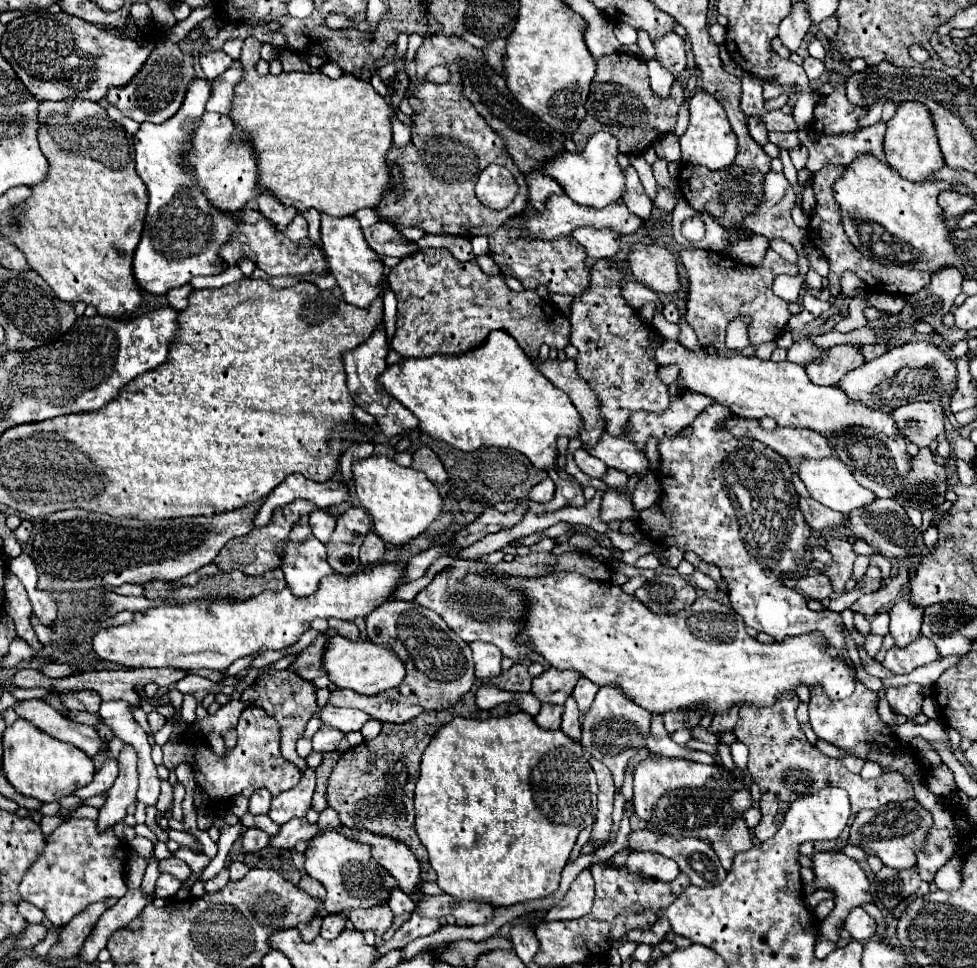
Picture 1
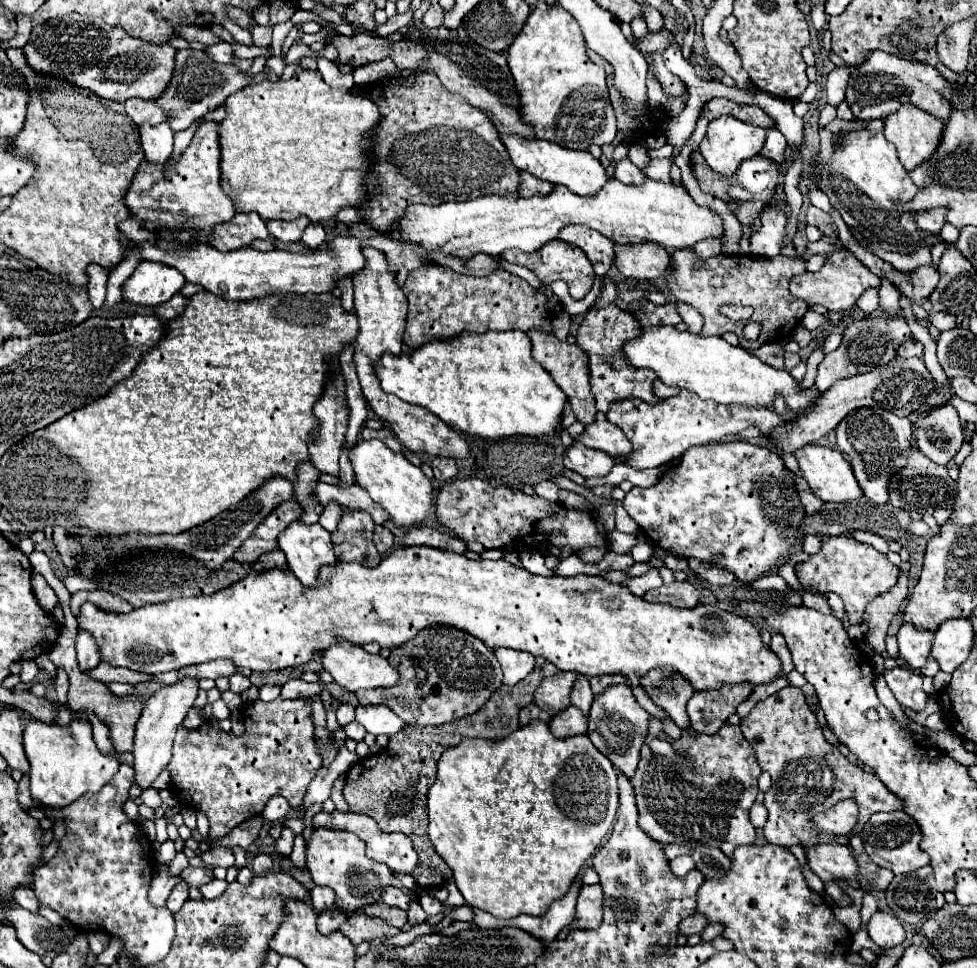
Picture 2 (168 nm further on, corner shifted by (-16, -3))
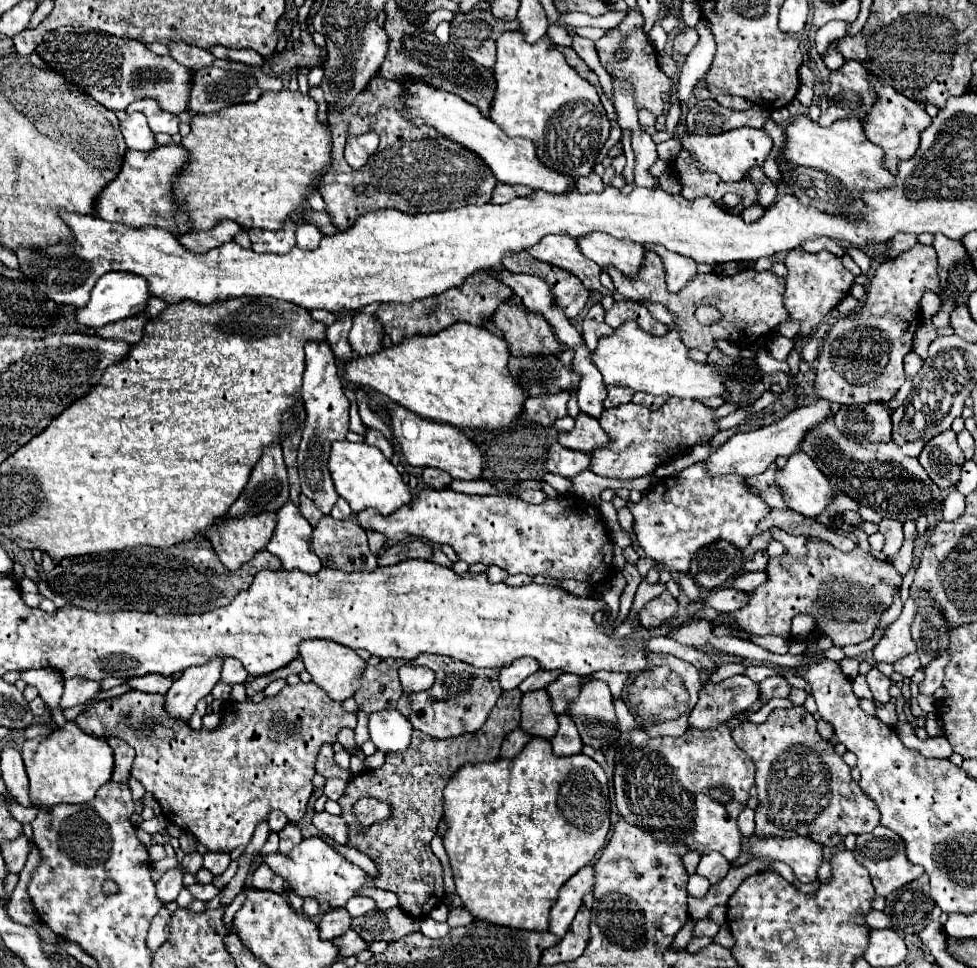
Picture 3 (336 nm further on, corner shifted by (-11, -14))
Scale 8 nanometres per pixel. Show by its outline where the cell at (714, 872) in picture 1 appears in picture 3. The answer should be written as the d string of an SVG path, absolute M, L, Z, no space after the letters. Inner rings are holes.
M719 852L701 856L701 862L697 866L697 874L707 878L711 882L711 886L715 886L721 878L725 878L727 872L729 872L729 862Z

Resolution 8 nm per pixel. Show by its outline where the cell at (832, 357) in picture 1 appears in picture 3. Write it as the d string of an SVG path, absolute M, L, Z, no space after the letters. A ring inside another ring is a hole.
M915 244L911 250L903 252L891 262L883 262L869 286L867 298L859 312L853 312L845 318L839 318L823 338L817 366L815 366L815 392L819 398L829 400L833 404L865 404L865 402L889 402L895 392L905 382L903 374L903 358L911 352L913 334L921 324L921 296L925 292L939 294L939 276L937 276L937 254L933 246Z

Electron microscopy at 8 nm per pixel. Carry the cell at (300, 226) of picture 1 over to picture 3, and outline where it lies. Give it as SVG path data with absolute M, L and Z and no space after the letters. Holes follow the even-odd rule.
M303 222L303 224L297 226L297 246L303 248L303 250L315 250L323 236L325 234L317 226L313 226L313 224Z

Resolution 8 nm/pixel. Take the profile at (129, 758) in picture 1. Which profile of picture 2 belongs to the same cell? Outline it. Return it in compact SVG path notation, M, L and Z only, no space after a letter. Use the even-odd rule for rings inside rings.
M184 679L184 681L176 681L174 685L164 685L144 703L144 711L136 723L136 737L134 737L134 749L132 749L134 783L140 789L150 789L156 777L160 775L160 771L170 763L176 727L182 723L188 709L194 705L196 695L198 695L198 681Z

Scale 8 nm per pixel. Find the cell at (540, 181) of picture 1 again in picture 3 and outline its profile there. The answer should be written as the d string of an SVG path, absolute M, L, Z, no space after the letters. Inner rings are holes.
M497 184L495 190L493 190L493 198L491 198L491 204L505 204L509 200L513 200L513 186L509 184Z

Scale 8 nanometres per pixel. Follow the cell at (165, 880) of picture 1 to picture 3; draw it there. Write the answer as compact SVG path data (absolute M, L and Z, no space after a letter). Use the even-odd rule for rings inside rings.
M161 908L157 912L157 916L153 918L153 922L149 926L149 934L147 934L147 946L151 952L157 952L159 946L163 942L167 942L169 930L171 930L171 914L165 908Z

